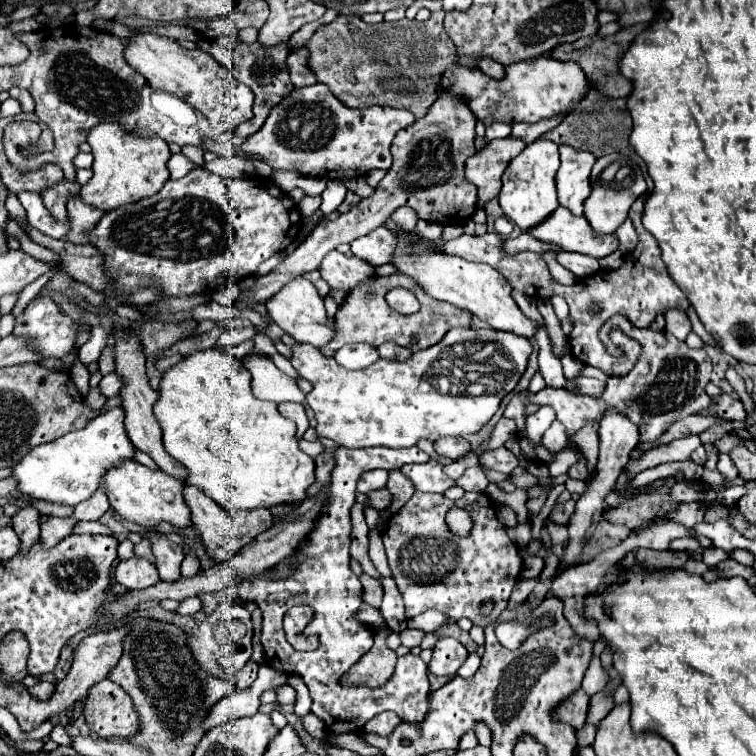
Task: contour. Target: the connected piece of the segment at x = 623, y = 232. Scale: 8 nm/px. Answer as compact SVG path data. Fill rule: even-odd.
M627 219L621 227L619 227L619 239L621 239L621 253L631 253L637 245L637 231L631 223L631 219Z

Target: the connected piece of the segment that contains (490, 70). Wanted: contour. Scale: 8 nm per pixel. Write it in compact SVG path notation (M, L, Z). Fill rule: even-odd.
M483 59L483 61L479 61L479 63L481 63L481 70L490 77L495 77L495 79L505 77L504 67L500 63L487 61L487 59Z

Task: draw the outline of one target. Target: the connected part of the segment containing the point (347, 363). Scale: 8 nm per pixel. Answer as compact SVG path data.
M345 345L335 353L335 361L345 369L365 369L379 359L375 347L369 345Z

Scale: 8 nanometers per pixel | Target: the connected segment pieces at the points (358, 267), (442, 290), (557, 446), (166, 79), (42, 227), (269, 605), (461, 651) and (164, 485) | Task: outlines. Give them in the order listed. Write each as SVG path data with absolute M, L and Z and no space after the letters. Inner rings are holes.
M331 251L323 257L319 273L331 285L331 289L351 291L359 281L373 275L375 269L371 269L371 265L359 261L357 257L347 257L339 251Z
M397 233L397 237L401 239L401 245L399 245L399 257L393 261L393 265L397 265L401 273L417 279L419 285L431 297L471 311L473 315L477 315L481 321L485 321L493 329L523 335L527 339L535 337L539 325L531 321L527 315L523 315L523 311L511 297L511 283L507 283L507 279L497 269L493 269L491 265L485 267L481 263L471 263L467 259L451 257L445 253L439 255L439 251L433 251L427 247L419 247L415 255L407 255L403 249L411 243L409 233Z
M553 421L552 425L545 431L542 437L542 444L550 452L560 452L568 443L568 436L564 426L558 421Z
M137 33L137 37L129 37L127 41L129 41L129 47L125 51L127 63L135 71L139 71L153 89L173 93L179 99L187 101L193 109L201 111L209 119L209 123L213 127L235 131L241 123L245 123L245 121L249 121L253 117L253 93L251 93L251 89L247 89L247 85L235 81L233 75L223 65L219 65L209 53L199 51L199 49L193 49L193 51L183 49L173 39L169 39L169 37L157 37L157 35L151 35L151 33Z
M23 191L23 193L19 193L19 201L21 201L21 205L27 211L29 225L33 229L41 231L43 235L49 235L49 237L55 237L55 239L63 239L67 235L67 231L71 229L69 221L59 223L59 221L55 221L51 217L51 213L47 213L47 209L45 209L45 205L41 201L41 195Z
M321 439L329 453L337 453L337 465L331 473L331 485L327 489L327 505L323 515L317 521L315 531L309 539L299 547L299 569L287 577L287 581L243 581L239 585L239 603L253 601L259 605L263 615L261 627L261 643L267 665L283 671L297 673L305 679L309 693L313 697L311 713L317 715L327 727L327 733L361 733L363 725L377 717L383 711L393 711L405 723L419 723L429 713L429 695L431 683L427 679L427 665L417 655L403 655L397 659L397 667L389 681L377 689L369 687L345 687L341 685L341 677L353 667L373 645L373 627L365 625L357 619L357 611L361 605L361 583L357 575L349 567L349 545L351 545L351 519L349 511L355 503L355 483L363 471L371 469L397 469L407 463L425 463L427 453L419 447L405 449L389 449L389 447L367 447L367 449L337 449L331 439ZM295 605L311 605L315 609L315 617L311 621L313 633L319 635L319 647L315 651L295 651L288 647L283 633L283 615L287 609ZM347 723L349 727L337 727Z
M439 639L433 647L429 671L443 677L455 677L457 669L463 665L467 655L467 649L457 639Z
M123 461L121 467L109 469L101 481L101 487L109 491L111 507L127 521L141 525L147 531L157 531L161 521L167 521L175 529L191 527L191 511L183 499L183 483L175 477L165 475L159 469L147 469L137 461Z

